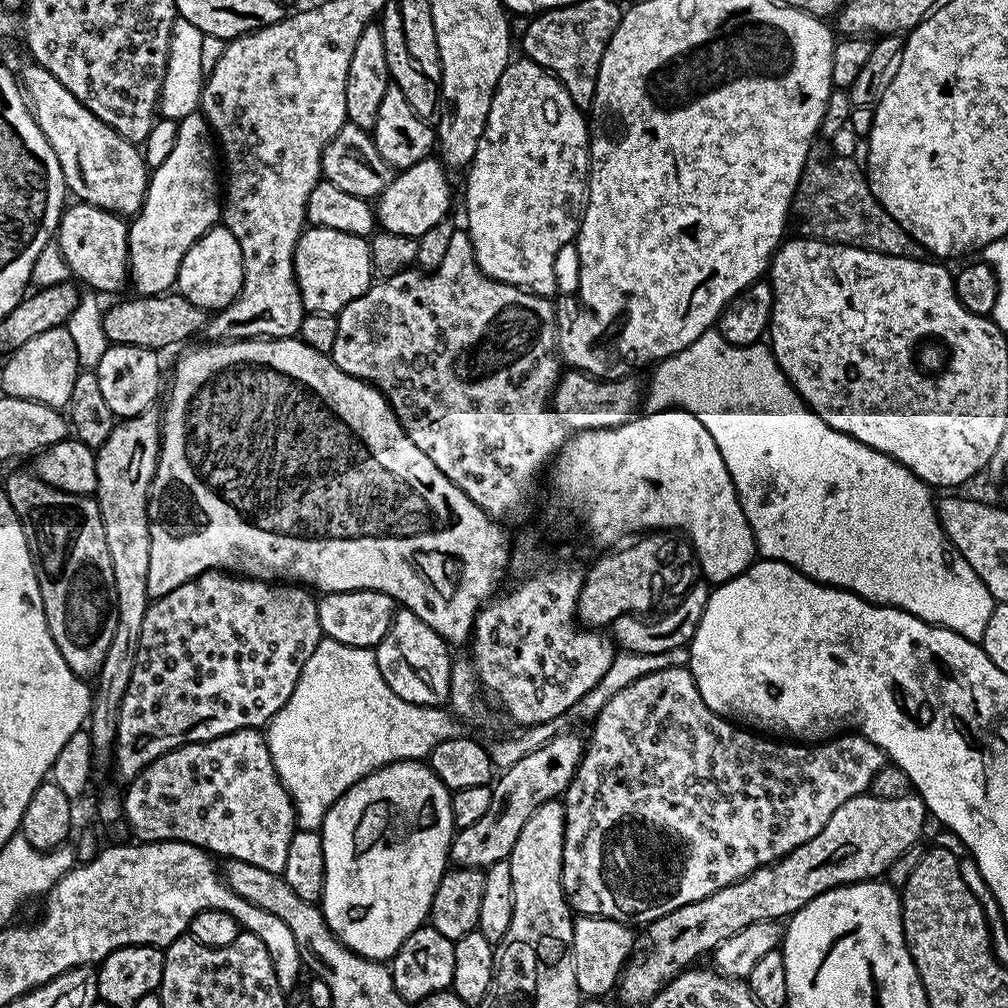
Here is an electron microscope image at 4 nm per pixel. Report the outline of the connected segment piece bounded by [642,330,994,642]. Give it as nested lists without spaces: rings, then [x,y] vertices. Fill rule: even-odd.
[[[709,330],[703,332],[694,342],[690,342],[690,346],[659,361],[652,370],[652,377],[649,378],[648,384],[646,380],[646,391],[642,396],[643,411],[664,412],[668,408],[683,408],[684,411],[694,414],[694,418],[698,418],[698,422],[702,422],[702,426],[706,426],[706,430],[710,430],[710,438],[714,438],[714,446],[718,446],[718,450],[722,454],[722,462],[726,462],[726,470],[730,470],[740,505],[750,522],[752,533],[756,539],[757,553],[763,559],[777,560],[788,564],[790,567],[798,569],[803,576],[809,576],[811,580],[816,580],[819,584],[843,588],[845,592],[852,592],[856,596],[861,596],[863,600],[871,600],[874,604],[901,608],[902,611],[917,616],[919,620],[925,620],[928,624],[938,624],[941,628],[948,628],[951,632],[956,632],[967,640],[983,641],[986,622],[992,613],[994,601],[990,590],[980,581],[978,574],[974,574],[974,570],[970,570],[966,558],[962,558],[955,546],[946,538],[936,513],[933,489],[918,479],[906,465],[826,426],[826,422],[822,422],[822,418],[818,418],[816,411],[809,408],[804,403],[804,399],[794,391],[786,374],[772,357],[771,347],[767,343],[738,346],[723,340],[719,331]]]

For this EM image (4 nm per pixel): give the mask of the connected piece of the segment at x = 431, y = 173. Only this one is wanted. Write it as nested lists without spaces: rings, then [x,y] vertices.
[[[429,158],[418,162],[414,166],[397,171],[392,179],[388,181],[374,204],[379,227],[386,232],[419,238],[426,234],[432,226],[449,219],[450,212],[448,211],[452,208],[452,184],[448,181],[448,175],[450,175],[449,169],[436,158]]]

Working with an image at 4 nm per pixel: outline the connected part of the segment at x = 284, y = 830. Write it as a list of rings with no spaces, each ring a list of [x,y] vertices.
[[[243,728],[201,744],[184,744],[147,764],[127,788],[128,793],[122,796],[124,820],[132,827],[137,841],[181,840],[220,858],[250,862],[250,866],[283,873],[290,838],[298,831],[296,808],[274,770],[263,731]]]

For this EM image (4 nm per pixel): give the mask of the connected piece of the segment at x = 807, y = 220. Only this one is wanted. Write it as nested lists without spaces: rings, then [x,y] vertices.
[[[824,142],[813,143],[812,149],[810,149],[806,154],[806,162],[802,166],[802,174],[798,178],[798,186],[792,195],[790,220],[793,225],[796,223],[796,228],[800,231],[797,233],[799,233],[801,237],[810,240],[829,240],[832,244],[851,244],[853,248],[865,248],[867,252],[881,252],[883,256],[907,256],[909,258],[923,257],[925,255],[924,248],[920,244],[917,244],[910,234],[906,234],[906,230],[902,230],[902,226],[898,226],[898,222],[894,222],[894,218],[890,218],[890,214],[886,214],[884,207],[882,207],[874,198],[874,194],[868,185],[868,178],[865,169],[861,167],[861,165],[857,164],[851,155],[846,154],[846,156],[843,156],[842,153],[835,152],[834,149],[827,148],[826,145],[820,143]]]

